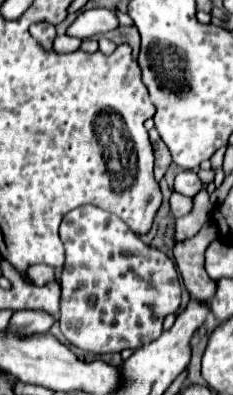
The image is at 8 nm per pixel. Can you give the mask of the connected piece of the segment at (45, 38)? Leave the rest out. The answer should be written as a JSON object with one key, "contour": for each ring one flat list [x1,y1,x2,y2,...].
{"contour":[[33,24,33,28,31,28,29,32,31,32,31,36,41,44,41,48,45,48,47,52,53,50,55,26,51,26,51,24]]}

